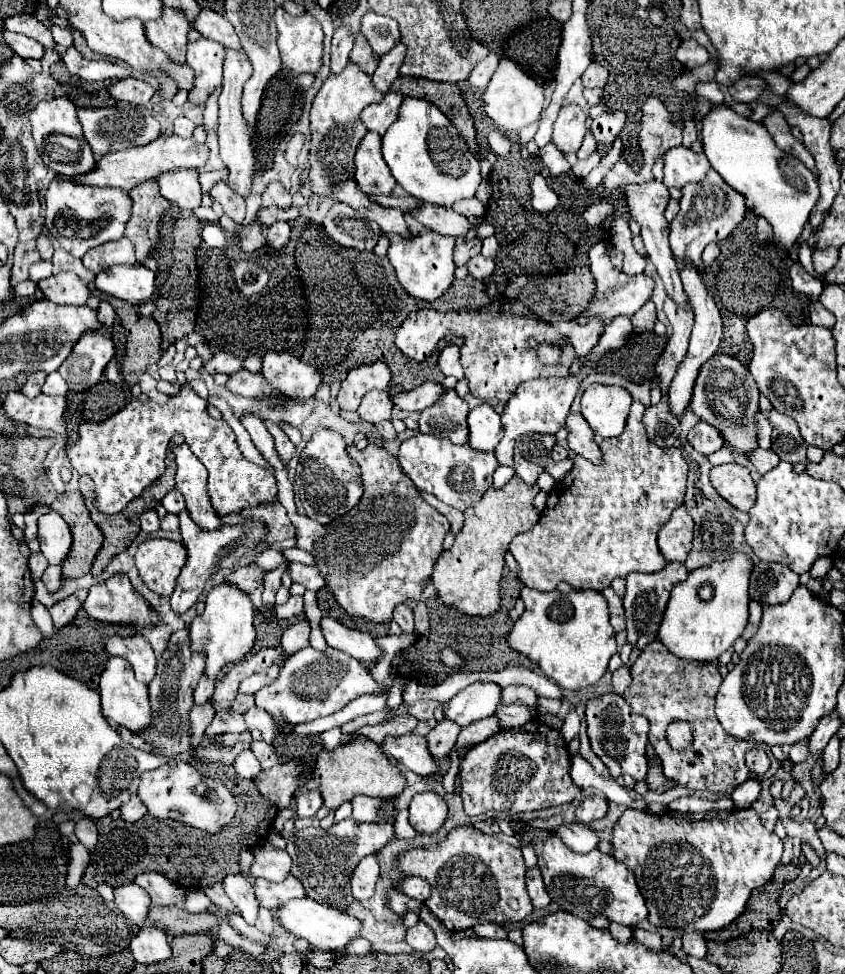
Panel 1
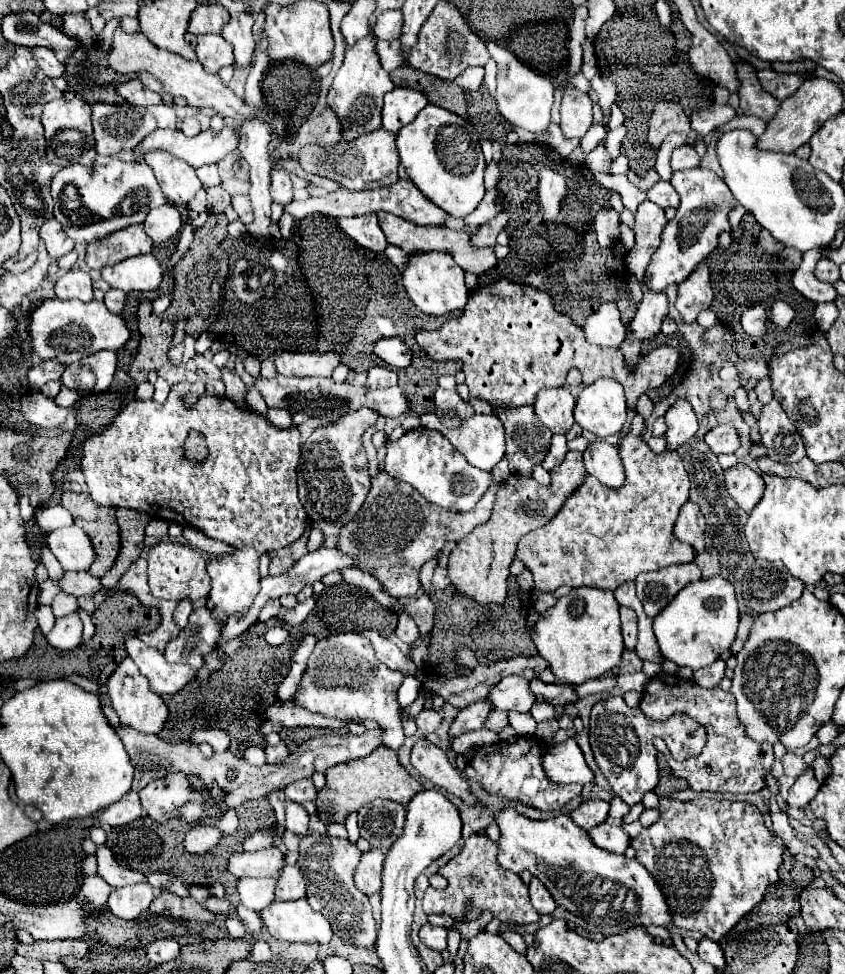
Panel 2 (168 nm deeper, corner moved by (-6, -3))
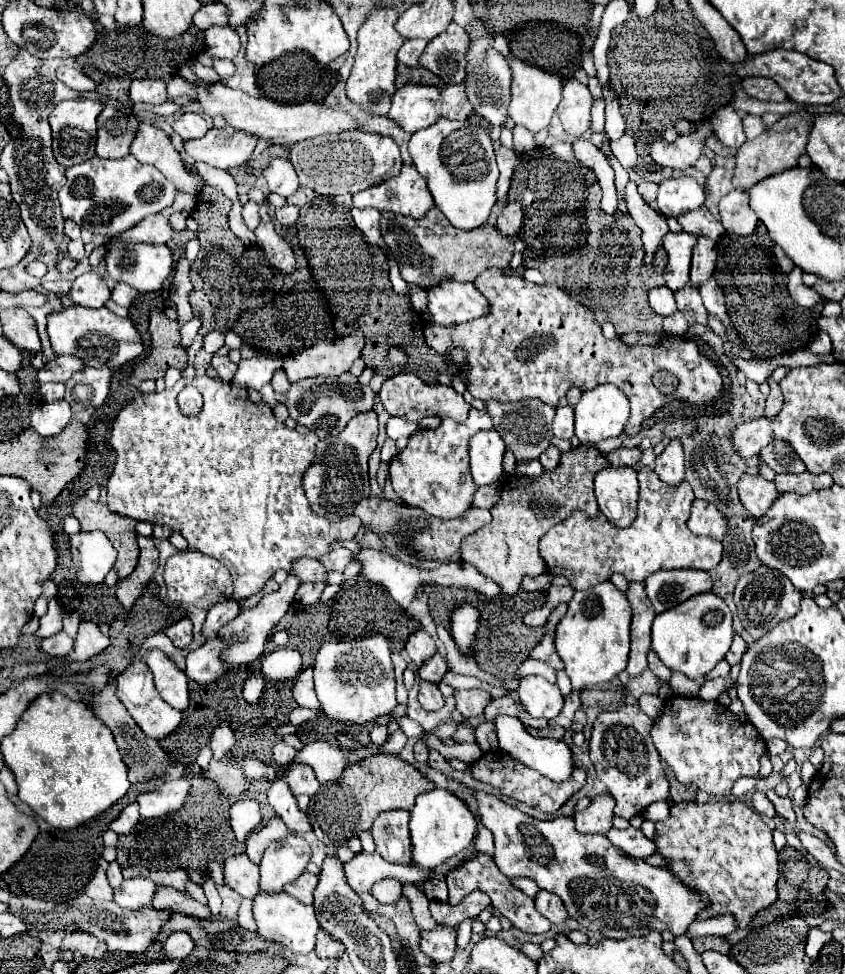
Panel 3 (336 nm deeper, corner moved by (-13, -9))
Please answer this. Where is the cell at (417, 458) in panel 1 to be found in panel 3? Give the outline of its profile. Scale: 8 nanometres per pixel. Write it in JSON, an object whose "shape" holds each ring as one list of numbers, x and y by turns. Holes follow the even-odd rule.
{"shape":[[470,410,470,416,464,424,456,424,454,420,442,420,442,424,436,430,418,430,410,440,408,446,390,460,390,480,392,486,396,490,396,494,410,506,418,506,422,510,426,510,428,514,436,516,436,518,456,518,462,516,468,508,472,508,472,498,478,490,478,486,472,480,470,474,470,464,468,464,468,438,478,432,478,430,486,430,490,428,492,418,488,416,486,410]]}

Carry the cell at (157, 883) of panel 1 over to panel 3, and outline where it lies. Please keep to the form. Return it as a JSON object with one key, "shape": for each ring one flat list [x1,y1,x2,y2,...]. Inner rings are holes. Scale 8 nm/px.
{"shape":[[110,862,106,874,108,874,108,882,110,882,110,886,112,886,114,890,120,888,120,884,124,882,124,876,122,876,122,870,120,870,120,866,118,866,116,862]]}

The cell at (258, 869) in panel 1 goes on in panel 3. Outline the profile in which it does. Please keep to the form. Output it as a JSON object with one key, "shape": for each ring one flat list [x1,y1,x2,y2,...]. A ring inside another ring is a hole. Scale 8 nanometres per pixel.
{"shape":[[246,854,230,856,224,862,224,880,232,890,238,890,244,898,254,898,258,894,260,868,250,862]]}

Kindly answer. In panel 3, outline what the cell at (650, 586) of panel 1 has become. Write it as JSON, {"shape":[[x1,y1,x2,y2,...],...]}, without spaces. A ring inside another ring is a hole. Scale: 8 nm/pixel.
{"shape":[[660,570,644,580,646,596,656,614,662,614,694,594,712,590,708,572,702,570]]}

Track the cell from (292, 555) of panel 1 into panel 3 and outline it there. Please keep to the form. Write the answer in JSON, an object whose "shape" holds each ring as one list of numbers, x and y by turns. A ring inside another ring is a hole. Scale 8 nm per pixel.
{"shape":[[436,652,432,658,428,658,428,660,422,664,422,668,418,670,418,676,424,678,424,680,428,680,428,682,439,684,440,678,442,678,442,674,444,674,446,670,448,670,448,668,446,668,444,656,442,656,440,652]]}

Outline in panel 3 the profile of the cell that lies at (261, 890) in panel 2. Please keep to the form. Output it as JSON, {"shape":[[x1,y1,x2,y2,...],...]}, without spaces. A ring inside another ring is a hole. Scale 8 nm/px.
{"shape":[[290,834,288,838,284,838,284,842,272,844,264,852,264,858,260,862,260,892,266,892,266,894,282,892,288,882,296,880,304,872,308,862,310,862,310,846,302,836]]}

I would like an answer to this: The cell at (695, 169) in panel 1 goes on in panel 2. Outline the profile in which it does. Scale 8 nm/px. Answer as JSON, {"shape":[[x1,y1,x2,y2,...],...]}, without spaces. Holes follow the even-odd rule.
{"shape":[[691,146,675,148,671,154,671,168,673,170,689,170,699,166,699,156]]}

